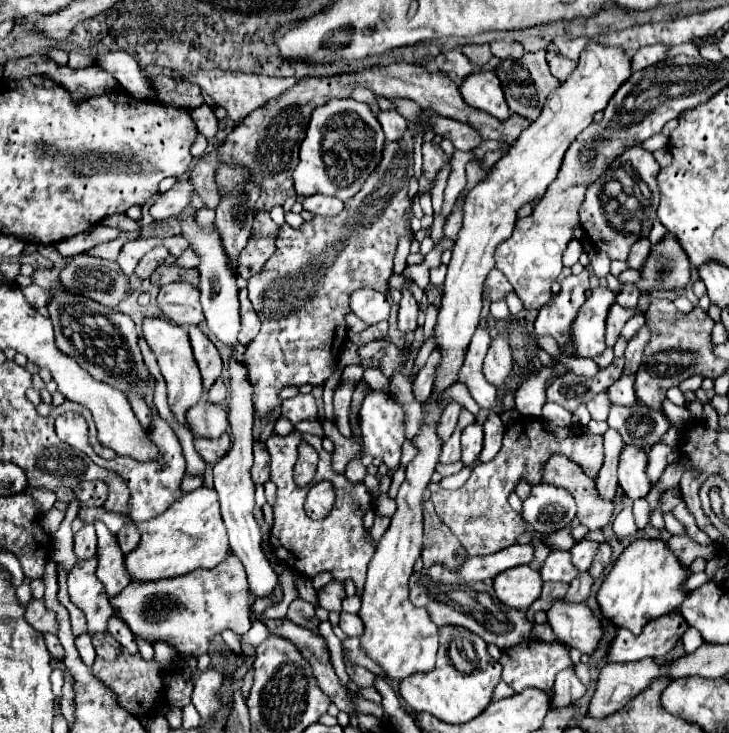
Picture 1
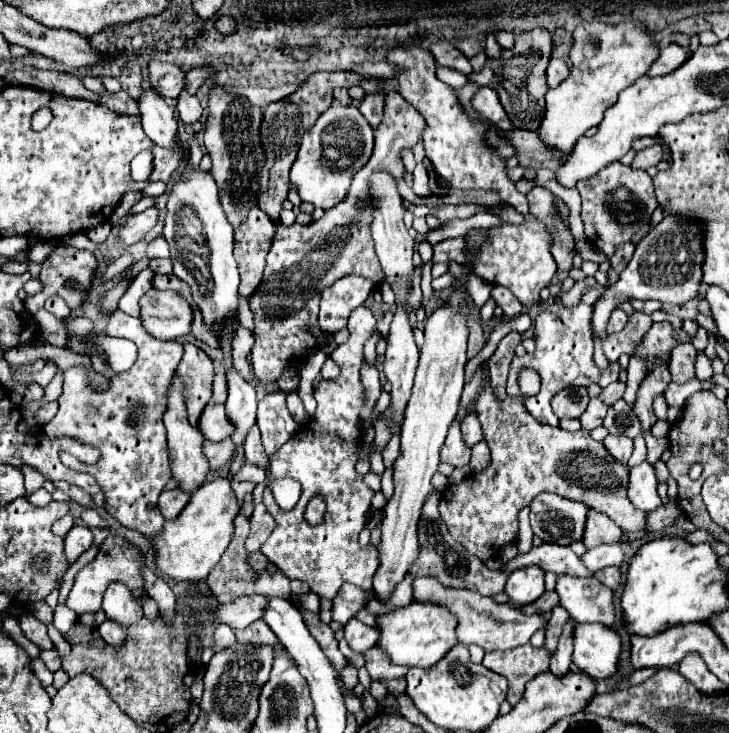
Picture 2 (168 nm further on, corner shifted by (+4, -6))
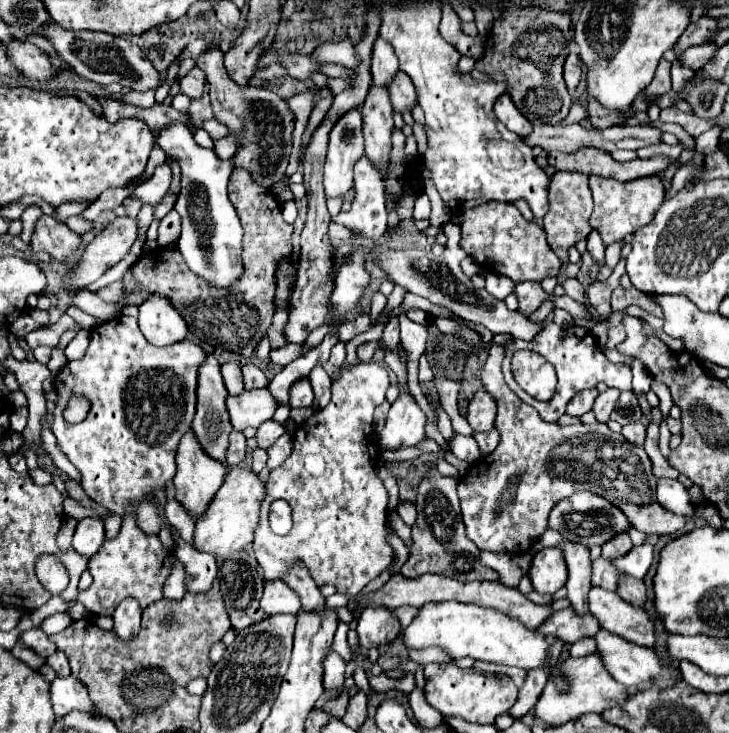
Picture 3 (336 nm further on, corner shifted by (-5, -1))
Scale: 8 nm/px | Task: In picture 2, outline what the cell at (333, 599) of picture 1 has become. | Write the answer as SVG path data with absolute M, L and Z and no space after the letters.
M344 583L338 595L332 599L332 621L344 625L348 619L356 615L358 609L364 607L366 599L368 599L368 593L364 593L360 587Z

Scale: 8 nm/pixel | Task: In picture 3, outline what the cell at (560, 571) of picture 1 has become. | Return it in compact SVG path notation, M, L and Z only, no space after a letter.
M593 586L589 592L589 610L601 628L637 646L655 648L655 626L643 608L635 608L621 600L617 592Z

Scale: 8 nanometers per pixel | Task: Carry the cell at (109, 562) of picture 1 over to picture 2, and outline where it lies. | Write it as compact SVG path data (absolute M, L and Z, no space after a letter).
M110 583L110 587L104 593L104 603L102 609L106 611L108 619L122 623L122 625L132 625L140 621L144 614L143 609L140 609L132 597L130 597L130 589L124 583Z

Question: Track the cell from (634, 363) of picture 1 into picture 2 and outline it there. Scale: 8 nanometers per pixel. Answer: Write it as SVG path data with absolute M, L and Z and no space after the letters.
M618 381L618 383L610 383L608 387L604 387L602 393L600 393L600 397L604 399L606 405L614 405L618 399L622 399L624 391L626 391L626 383Z

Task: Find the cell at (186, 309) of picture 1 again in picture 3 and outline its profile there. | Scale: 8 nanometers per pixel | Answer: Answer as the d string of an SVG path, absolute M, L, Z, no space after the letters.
M155 296L139 306L139 328L147 342L167 346L185 340L187 324L167 298Z

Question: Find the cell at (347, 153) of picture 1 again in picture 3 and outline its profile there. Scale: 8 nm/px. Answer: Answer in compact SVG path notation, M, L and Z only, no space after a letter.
M351 110L337 120L329 134L329 150L325 160L325 196L341 196L353 184L353 164L363 154L361 112Z

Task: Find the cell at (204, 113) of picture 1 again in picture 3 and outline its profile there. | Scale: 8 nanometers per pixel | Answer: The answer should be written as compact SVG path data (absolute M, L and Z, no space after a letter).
M197 66L191 68L181 80L179 80L181 92L187 94L189 98L201 98L203 90L205 90L205 74L203 70L199 70Z

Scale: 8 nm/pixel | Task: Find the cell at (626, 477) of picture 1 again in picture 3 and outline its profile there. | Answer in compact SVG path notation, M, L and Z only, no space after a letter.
M661 478L657 480L657 500L663 504L663 508L681 514L685 518L695 516L697 504L691 500L687 488L679 480Z

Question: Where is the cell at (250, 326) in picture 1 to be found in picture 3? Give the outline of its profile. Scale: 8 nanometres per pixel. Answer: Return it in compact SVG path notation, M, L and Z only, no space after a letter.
M253 364L243 366L243 378L245 378L245 390L253 390L253 388L263 388L269 384L269 378L265 376L265 372Z

